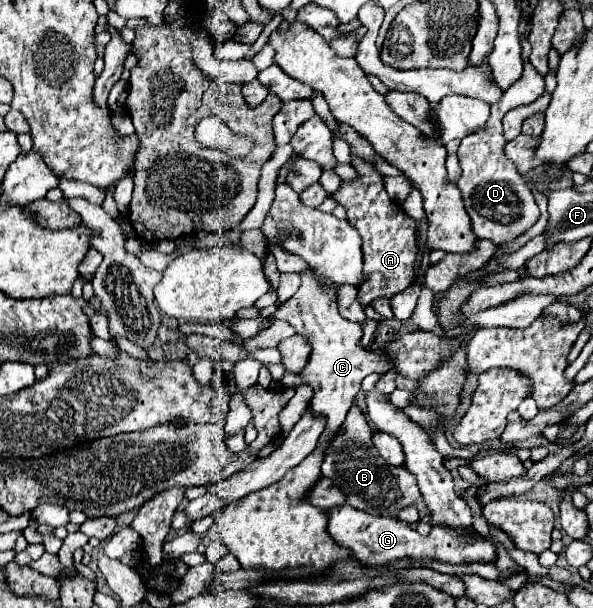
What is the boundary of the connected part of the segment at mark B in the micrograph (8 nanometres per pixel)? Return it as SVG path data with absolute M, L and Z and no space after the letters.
M357 406L349 410L339 434L333 440L333 450L321 464L321 472L323 476L331 478L341 492L345 492L345 502L349 506L373 516L397 516L401 508L415 504L419 498L415 476L405 466L391 466L381 460L371 442L371 428L365 420L365 414Z

